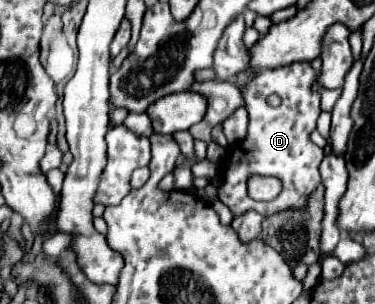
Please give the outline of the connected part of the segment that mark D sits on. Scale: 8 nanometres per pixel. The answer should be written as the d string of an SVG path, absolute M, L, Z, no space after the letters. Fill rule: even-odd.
M333 23L327 29L327 33L323 35L323 49L321 49L323 57L321 71L315 71L307 61L287 65L285 69L269 69L265 73L257 73L241 91L245 107L249 111L249 133L243 141L229 145L221 169L223 183L219 187L219 199L231 209L235 217L243 215L245 211L257 211L263 217L269 217L281 211L299 211L307 207L309 195L321 183L319 163L323 159L323 149L309 139L311 131L315 131L315 121L321 113L319 91L315 89L315 85L323 89L341 87L345 73L353 65L349 35L351 29L343 23ZM273 93L281 97L279 107L269 107L265 101ZM251 175L279 177L283 183L281 195L269 203L253 201L247 195L247 179Z

